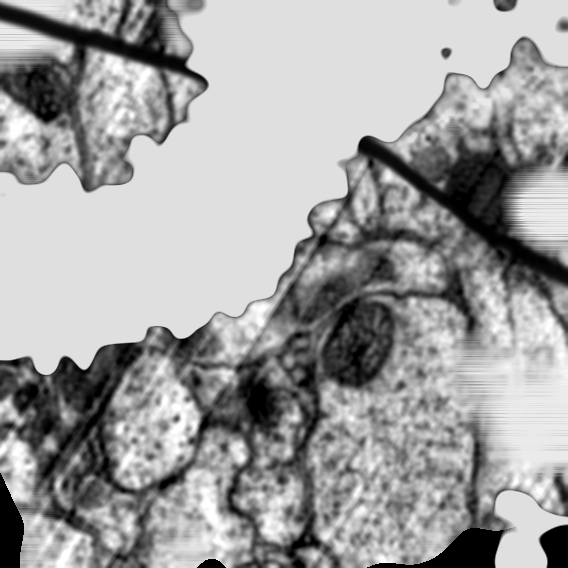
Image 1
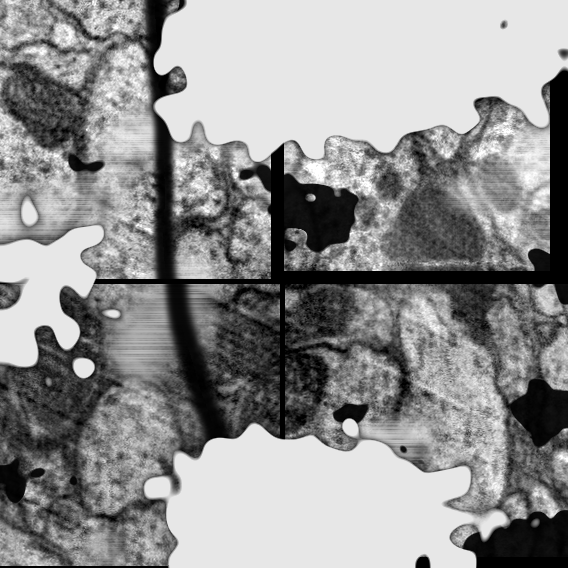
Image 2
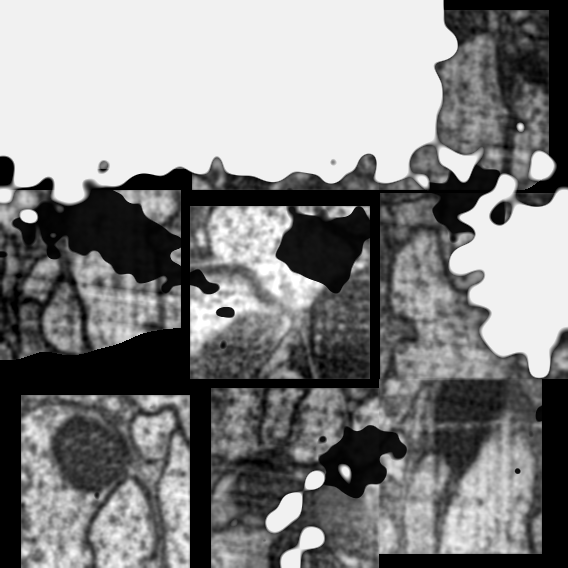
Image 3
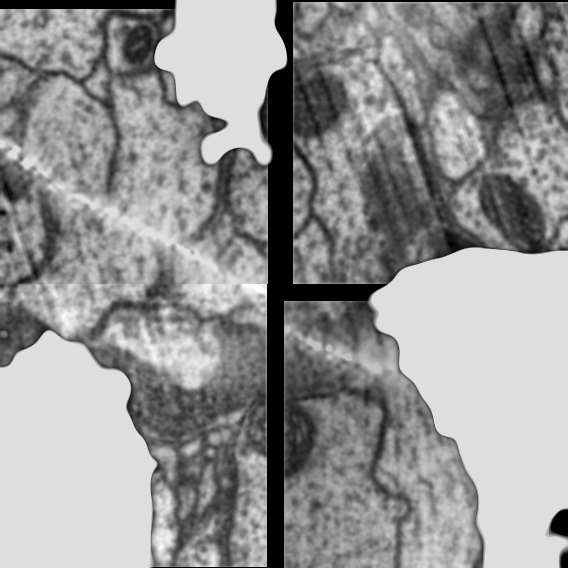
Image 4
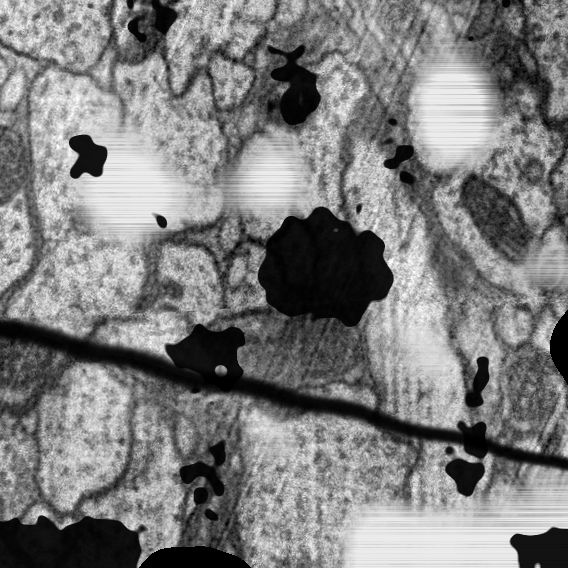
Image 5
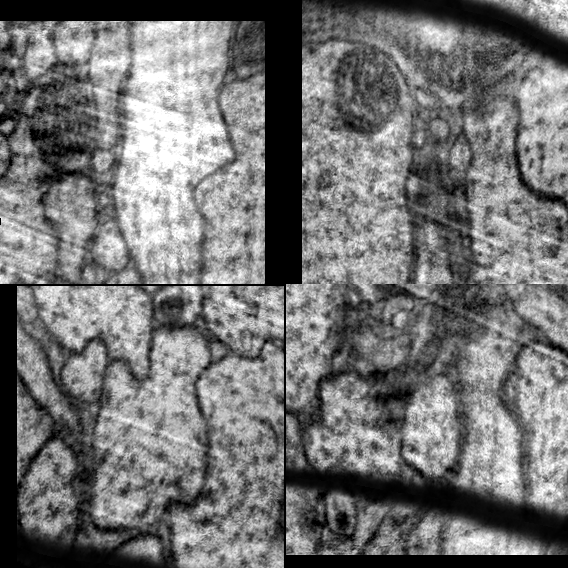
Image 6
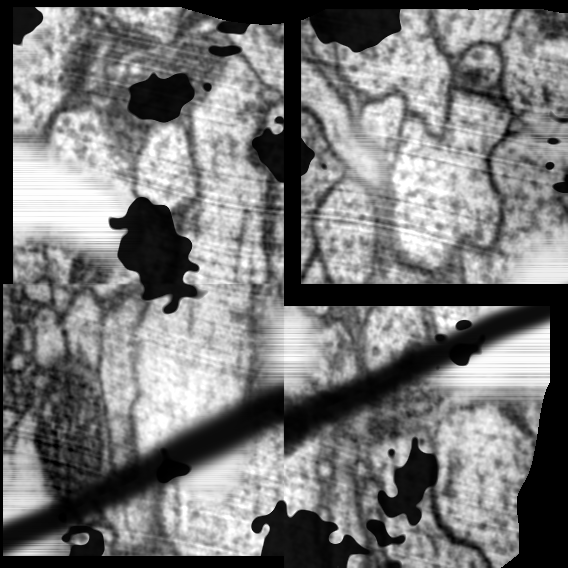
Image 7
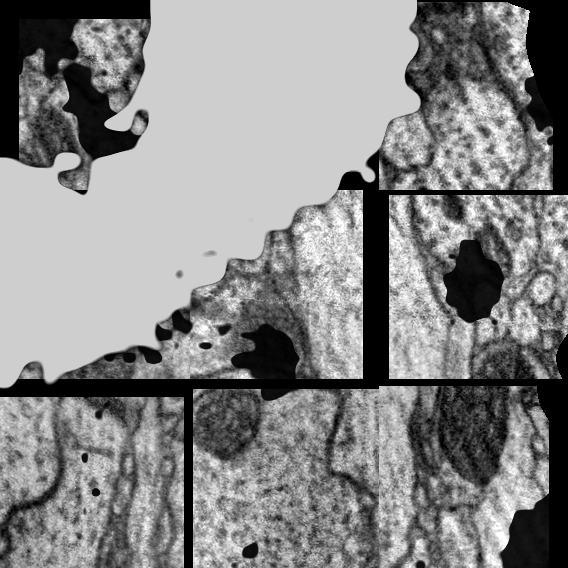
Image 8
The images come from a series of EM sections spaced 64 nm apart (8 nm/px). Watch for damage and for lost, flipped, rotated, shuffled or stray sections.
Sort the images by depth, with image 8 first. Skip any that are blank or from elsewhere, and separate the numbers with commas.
8, 7, 6, 5, 4, 3, 2, 1

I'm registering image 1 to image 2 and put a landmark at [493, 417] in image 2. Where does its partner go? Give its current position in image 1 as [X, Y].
[552, 342]

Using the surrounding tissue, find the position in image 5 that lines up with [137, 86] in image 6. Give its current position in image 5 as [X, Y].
[454, 369]

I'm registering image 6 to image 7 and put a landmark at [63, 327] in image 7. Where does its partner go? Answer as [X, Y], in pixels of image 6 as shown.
[365, 549]

